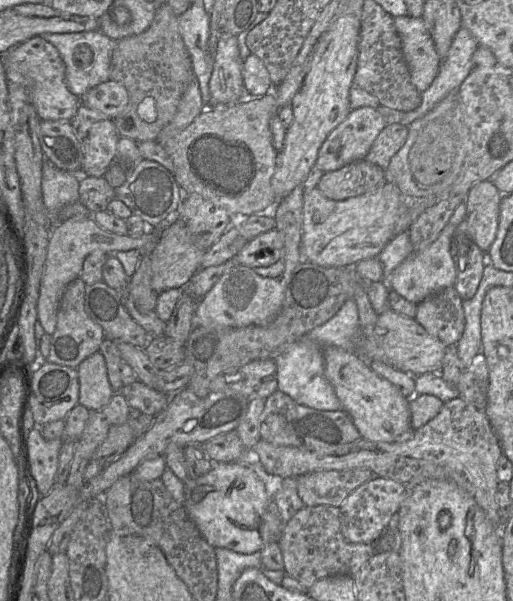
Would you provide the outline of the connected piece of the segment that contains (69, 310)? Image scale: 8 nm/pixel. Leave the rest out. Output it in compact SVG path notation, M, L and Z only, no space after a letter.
M77 278L66 287L57 313L56 328L51 335L50 351L45 359L47 362L77 368L83 360L99 352L105 334L102 327L85 312L85 286L86 284Z

